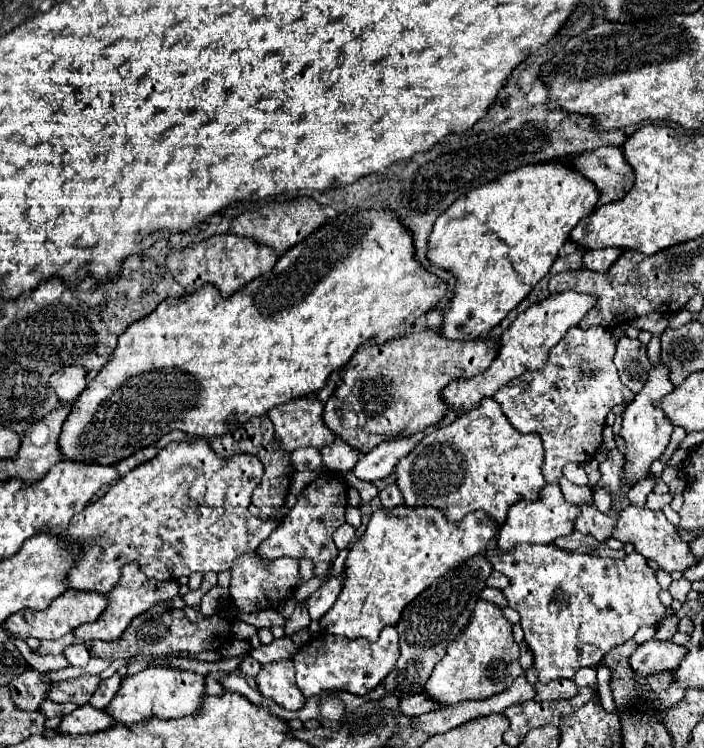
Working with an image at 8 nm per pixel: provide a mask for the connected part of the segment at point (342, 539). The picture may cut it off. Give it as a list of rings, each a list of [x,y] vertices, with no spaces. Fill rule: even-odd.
[[[343,523],[335,533],[333,533],[333,541],[337,545],[337,549],[347,549],[351,545],[351,541],[355,539],[355,529],[347,523]]]

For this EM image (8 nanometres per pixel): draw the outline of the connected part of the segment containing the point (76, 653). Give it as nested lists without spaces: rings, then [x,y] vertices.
[[[75,643],[75,645],[67,645],[65,651],[63,651],[63,655],[65,655],[65,659],[67,659],[71,665],[75,665],[75,667],[85,667],[85,665],[87,665],[87,655],[89,655],[89,651],[87,651],[87,647],[85,647],[83,643]]]

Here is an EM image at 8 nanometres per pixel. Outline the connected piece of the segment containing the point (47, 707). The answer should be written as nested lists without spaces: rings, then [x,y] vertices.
[[[45,701],[45,703],[41,703],[39,705],[39,711],[45,711],[45,717],[65,717],[65,715],[69,715],[71,711],[75,711],[77,709],[77,705],[75,703],[51,703],[51,701]]]

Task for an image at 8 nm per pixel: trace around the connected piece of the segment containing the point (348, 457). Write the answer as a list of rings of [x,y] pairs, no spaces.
[[[335,439],[331,445],[325,445],[319,449],[323,465],[331,471],[339,471],[339,473],[347,473],[351,471],[351,467],[355,467],[357,459],[361,457],[359,451],[351,451],[351,447],[347,447],[343,441]]]

